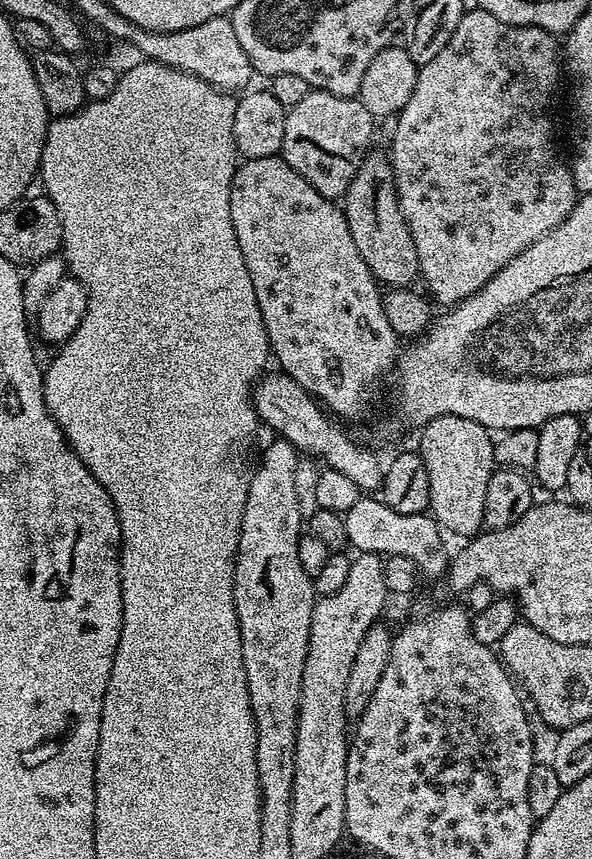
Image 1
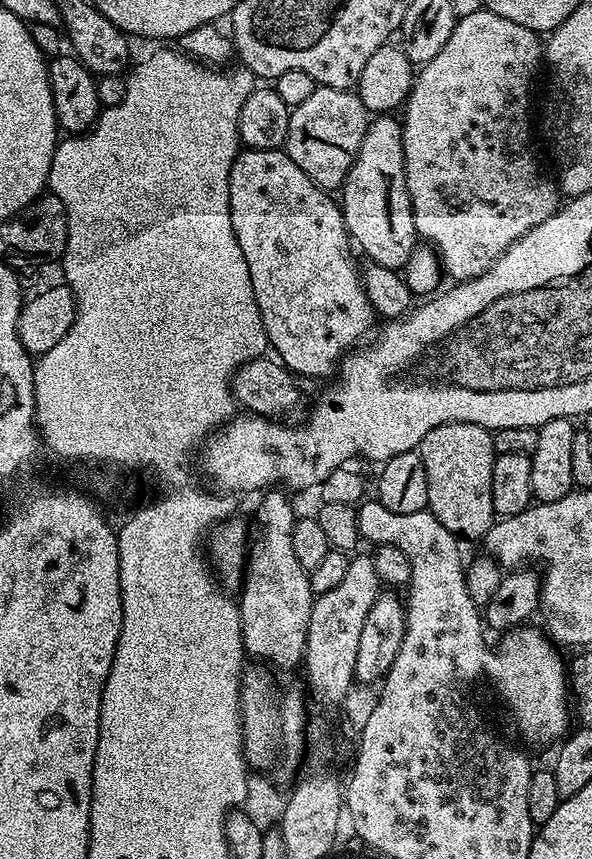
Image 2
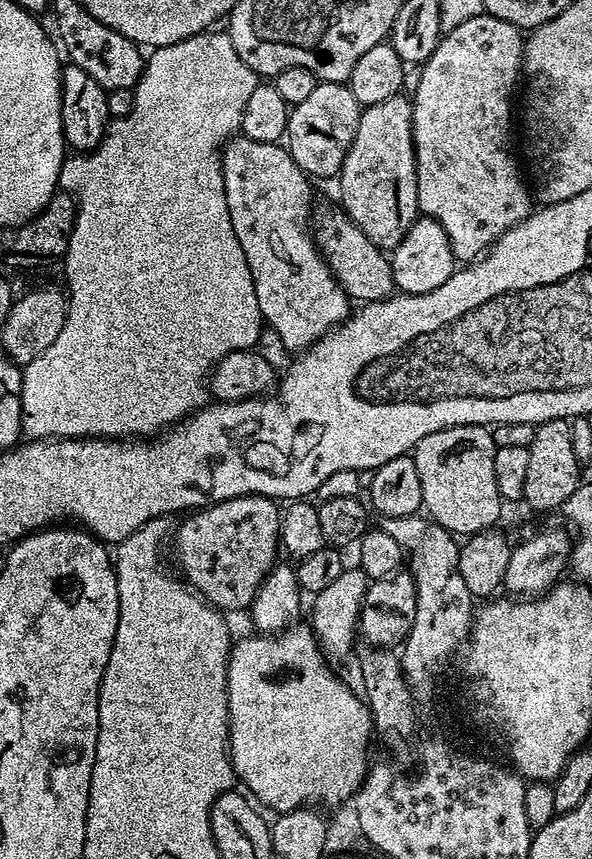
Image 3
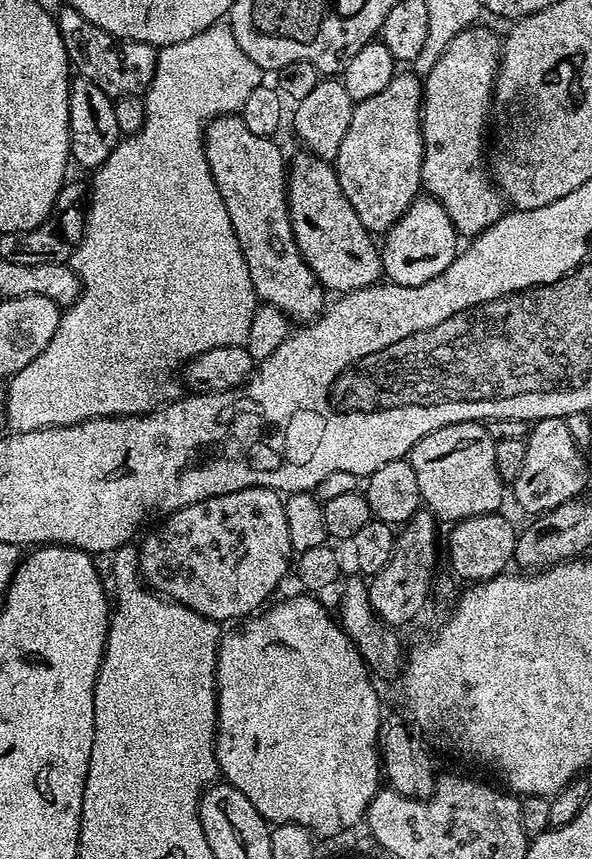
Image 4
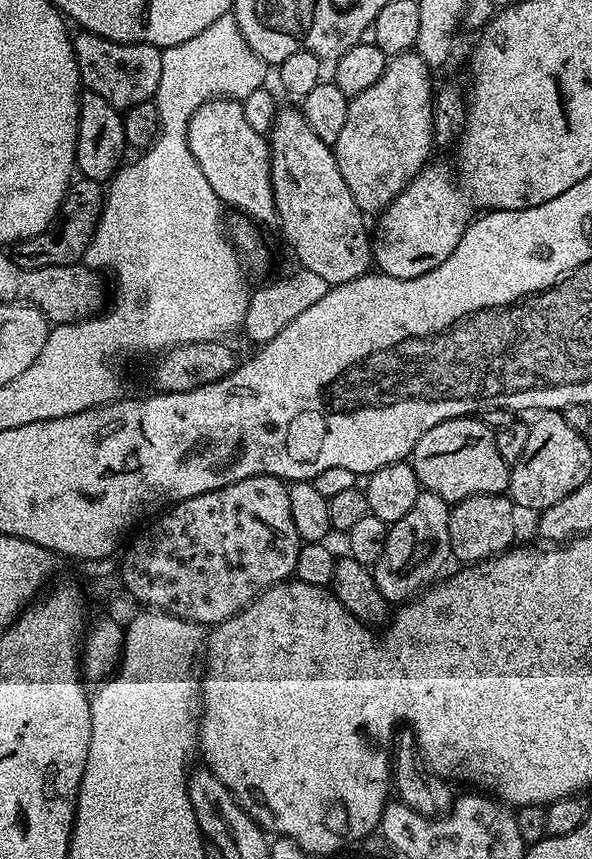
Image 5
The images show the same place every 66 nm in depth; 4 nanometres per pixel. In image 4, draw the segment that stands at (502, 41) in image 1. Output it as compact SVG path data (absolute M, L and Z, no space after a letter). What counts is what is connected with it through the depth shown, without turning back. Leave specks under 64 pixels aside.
M471 26L462 30L460 34L452 42L450 42L450 46L448 46L445 50L445 53L438 59L438 62L435 63L433 70L430 72L428 76L423 77L422 83L424 86L424 107L422 109L422 119L424 121L424 126L422 128L422 134L424 135L424 157L422 158L422 178L420 179L423 191L427 193L427 195L431 196L433 200L436 200L445 210L446 214L450 214L450 218L452 219L452 224L455 226L457 233L461 237L468 236L467 238L475 238L480 235L481 232L484 232L490 226L494 226L494 222L498 222L498 218L503 216L506 211L506 200L505 197L502 195L499 188L494 186L494 181L490 175L490 164L489 161L486 159L486 152L484 156L484 135L489 135L490 132L490 117L493 115L494 112L494 89L496 86L496 73L500 70L500 49L502 47L502 40L501 37L498 35L495 36L494 33L491 32L488 28L478 28L479 26Z

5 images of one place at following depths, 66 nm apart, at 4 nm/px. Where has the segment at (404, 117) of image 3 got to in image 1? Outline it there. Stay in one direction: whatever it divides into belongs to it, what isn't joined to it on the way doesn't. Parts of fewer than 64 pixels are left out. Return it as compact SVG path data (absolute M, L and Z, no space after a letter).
M387 155L365 156L358 174L342 197L342 207L350 226L350 238L354 238L354 246L358 246L362 262L370 266L377 281L389 289L415 285L415 280L417 283L420 276L420 263L414 250L414 238L410 238L410 230L400 209L396 178L391 159Z

